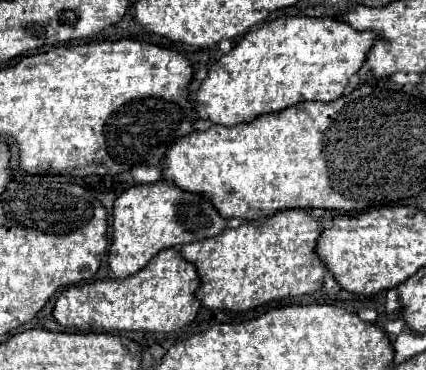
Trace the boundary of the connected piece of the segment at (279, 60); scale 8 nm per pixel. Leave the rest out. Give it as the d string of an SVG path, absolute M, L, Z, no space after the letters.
M277 17L251 29L227 55L209 67L207 77L199 81L193 107L197 113L205 113L215 125L237 125L261 113L277 113L301 101L335 101L341 97L349 77L363 65L375 39L377 35L373 31L355 31L347 23L331 17Z

